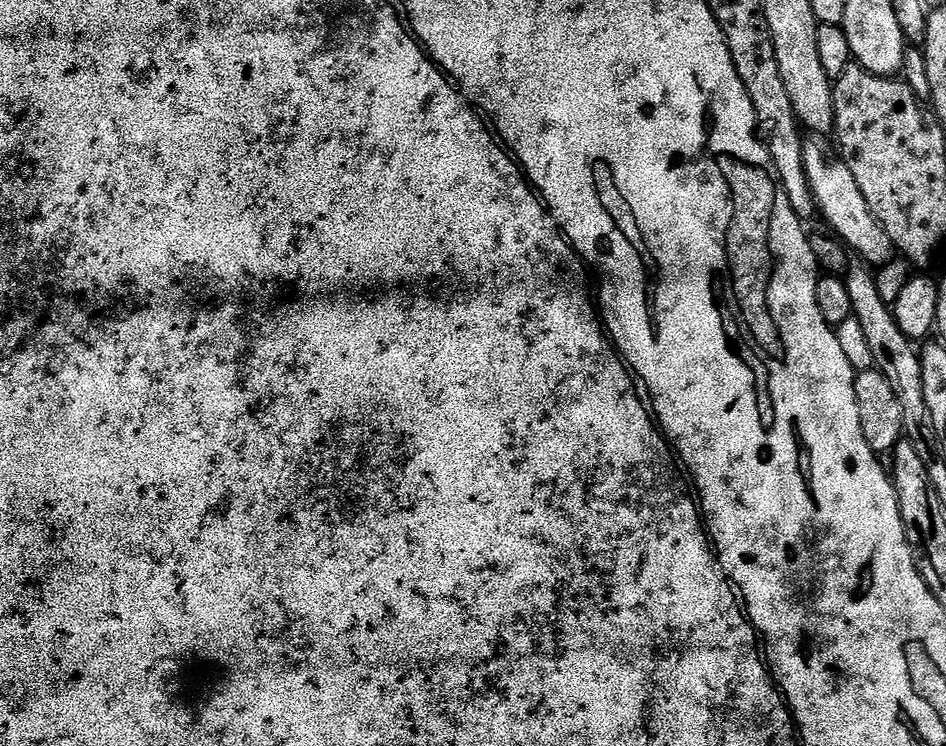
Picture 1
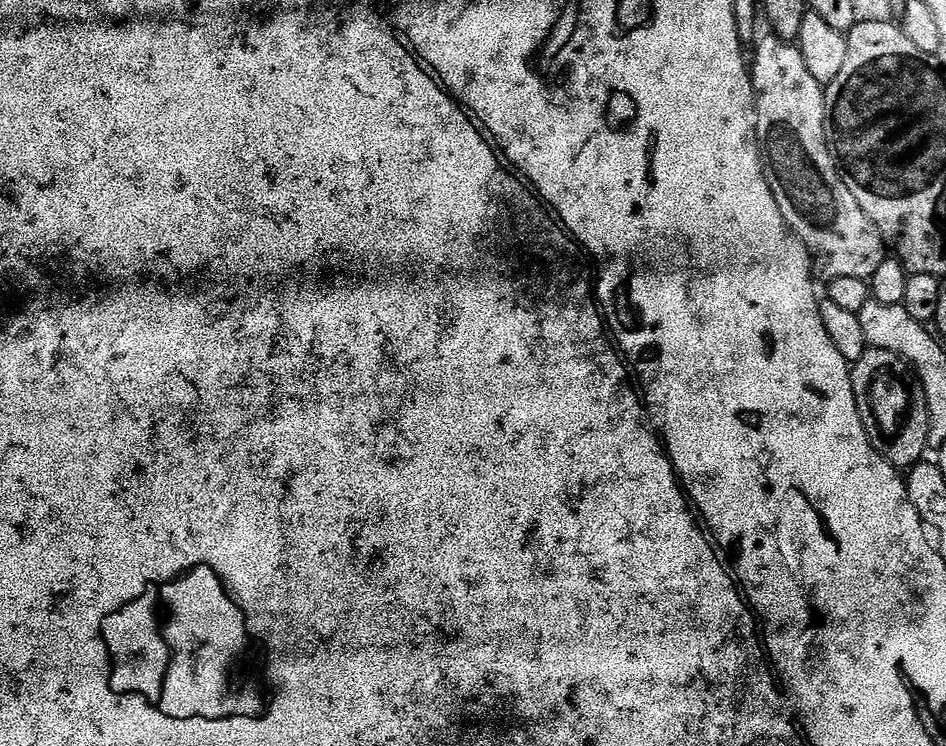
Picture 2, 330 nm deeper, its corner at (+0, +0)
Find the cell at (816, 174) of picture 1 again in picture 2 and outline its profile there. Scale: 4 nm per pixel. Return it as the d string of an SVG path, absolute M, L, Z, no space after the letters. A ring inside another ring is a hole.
M768 34L765 40L760 40L756 44L756 53L750 56L750 75L752 78L752 92L756 95L756 143L760 146L760 159L764 162L764 176L768 179L770 190L774 194L774 202L778 202L778 210L782 210L782 218L787 222L792 235L797 236L806 247L814 261L815 271L818 273L821 281L837 280L838 278L854 278L855 280L867 281L875 274L878 266L886 258L886 245L882 234L870 222L870 218L862 210L862 206L858 206L858 202L854 202L854 194L850 194L850 190L846 190L846 186L842 182L842 178L838 174L836 164L832 161L832 155L828 153L828 138L826 135L826 121L824 118L824 89L825 85L819 84L814 78L814 74L810 74L810 70L806 67L806 58L802 58L799 47L795 43L787 40L781 40L775 34Z

